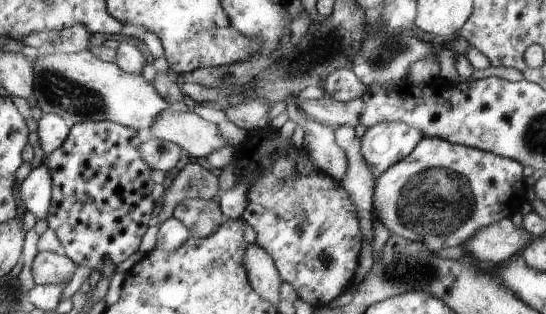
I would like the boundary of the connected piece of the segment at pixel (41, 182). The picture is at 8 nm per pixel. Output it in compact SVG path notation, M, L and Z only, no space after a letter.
M43 162L32 168L20 187L22 206L35 214L37 220L46 218L52 200L52 176L50 168Z

